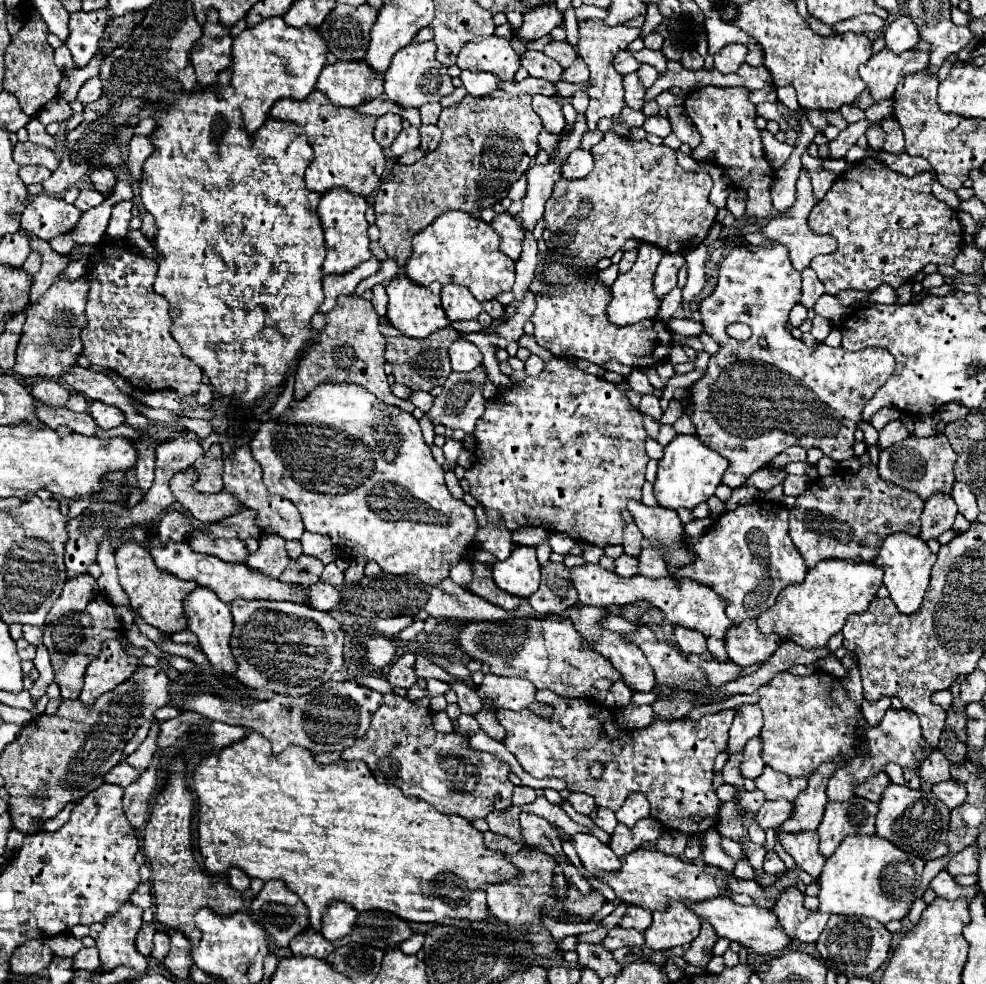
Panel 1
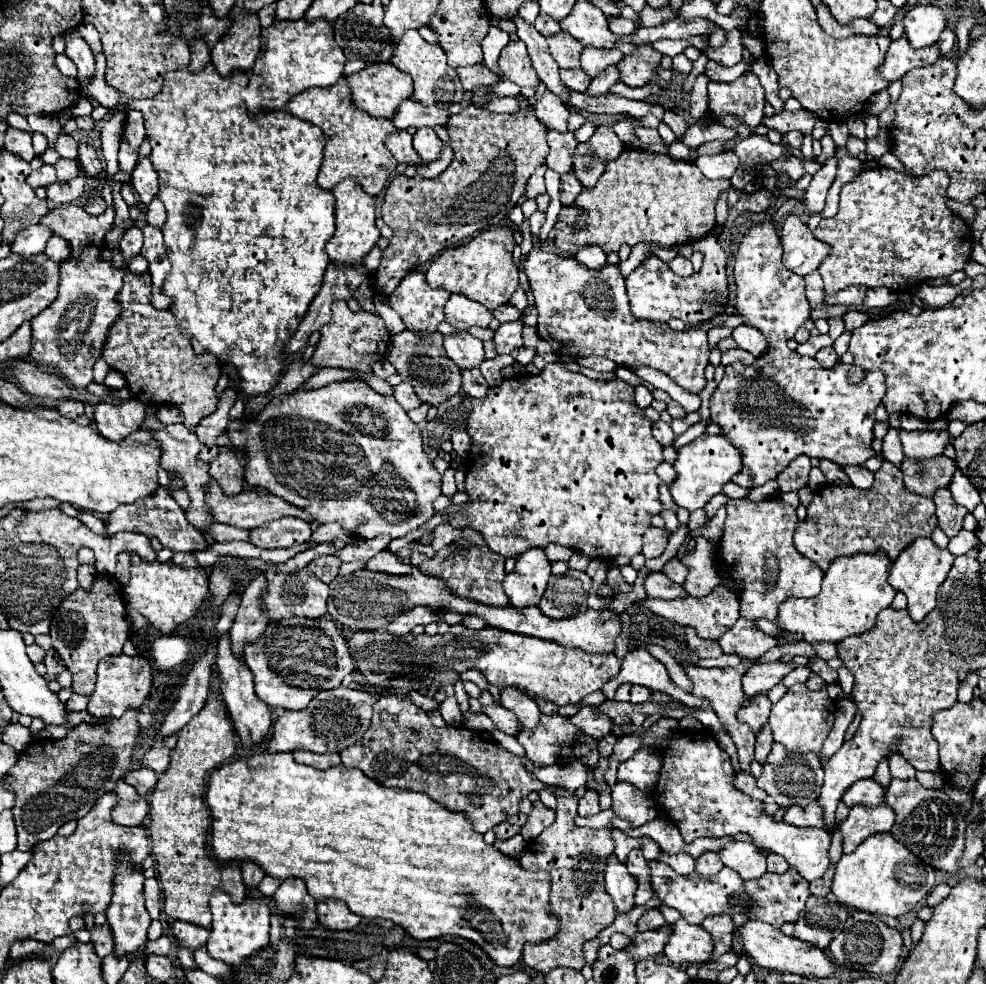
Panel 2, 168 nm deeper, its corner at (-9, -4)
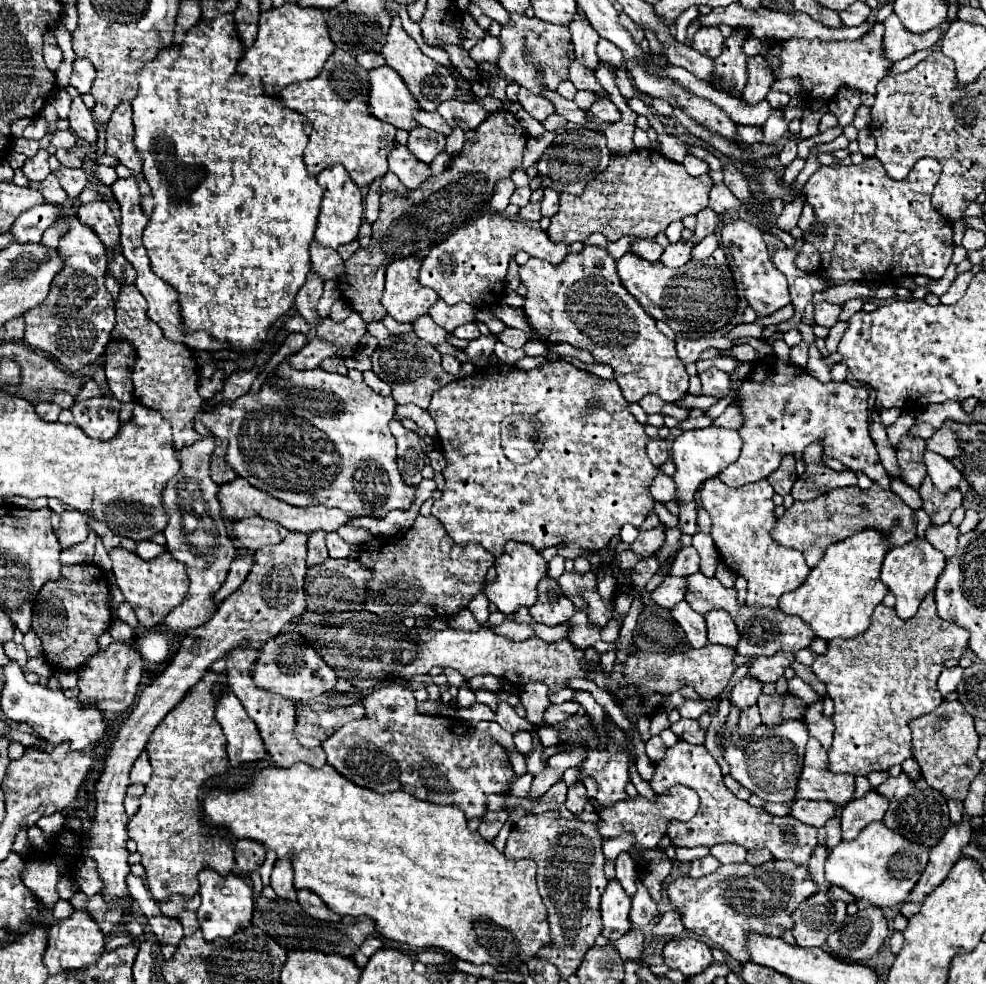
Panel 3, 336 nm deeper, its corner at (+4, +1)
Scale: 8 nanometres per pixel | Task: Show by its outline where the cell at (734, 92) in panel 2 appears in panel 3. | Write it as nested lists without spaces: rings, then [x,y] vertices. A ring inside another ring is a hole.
[[[740,27],[732,29],[732,35],[724,41],[724,51],[720,53],[720,57],[714,59],[716,75],[724,81],[734,83],[736,91],[740,93],[748,79],[746,77],[746,55],[742,51],[744,41],[746,41],[746,33]]]

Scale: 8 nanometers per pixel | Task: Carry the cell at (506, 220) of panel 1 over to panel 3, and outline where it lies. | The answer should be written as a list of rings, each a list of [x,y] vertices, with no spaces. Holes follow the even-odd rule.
[[[584,247],[576,255],[568,255],[564,263],[552,265],[548,261],[530,259],[520,267],[520,281],[528,289],[524,299],[524,313],[534,325],[534,333],[544,343],[570,343],[576,349],[586,349],[596,363],[614,369],[614,381],[620,385],[628,403],[638,403],[647,394],[658,395],[664,403],[676,403],[688,393],[688,373],[676,355],[674,341],[662,335],[656,321],[640,307],[640,303],[620,283],[616,261],[606,247]]]

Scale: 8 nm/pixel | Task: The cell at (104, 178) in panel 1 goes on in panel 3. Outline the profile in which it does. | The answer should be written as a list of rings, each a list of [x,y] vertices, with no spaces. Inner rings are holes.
[[[54,131],[52,133],[52,141],[50,145],[54,147],[64,147],[64,149],[72,149],[76,145],[76,135],[72,131]]]

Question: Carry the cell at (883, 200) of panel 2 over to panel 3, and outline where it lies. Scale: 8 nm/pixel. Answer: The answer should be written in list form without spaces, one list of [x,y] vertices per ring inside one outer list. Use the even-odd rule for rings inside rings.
[[[876,157],[860,165],[820,167],[804,185],[806,201],[814,207],[818,221],[826,225],[824,237],[804,233],[822,253],[820,273],[832,285],[864,281],[894,285],[908,275],[940,279],[954,253],[953,230],[930,203],[932,189],[942,173],[936,159],[920,159],[906,179],[890,179]]]

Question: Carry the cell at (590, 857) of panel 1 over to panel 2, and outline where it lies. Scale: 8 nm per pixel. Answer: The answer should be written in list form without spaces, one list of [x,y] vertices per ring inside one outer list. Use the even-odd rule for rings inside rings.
[[[609,856],[605,866],[605,888],[613,898],[619,912],[627,912],[633,908],[633,896],[637,892],[637,880],[629,874],[627,866],[617,860],[617,856]]]

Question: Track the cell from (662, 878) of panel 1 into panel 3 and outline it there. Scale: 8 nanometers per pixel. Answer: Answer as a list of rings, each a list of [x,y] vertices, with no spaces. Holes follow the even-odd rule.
[[[770,859],[762,867],[748,863],[722,865],[712,875],[700,879],[678,877],[666,887],[666,895],[682,913],[686,929],[700,937],[708,937],[712,945],[724,949],[740,963],[750,961],[746,949],[746,939],[750,933],[782,937],[786,929],[794,927],[792,911],[796,911],[804,899],[812,897],[812,893],[818,893],[818,885],[810,875],[808,865],[796,865],[780,859]]]

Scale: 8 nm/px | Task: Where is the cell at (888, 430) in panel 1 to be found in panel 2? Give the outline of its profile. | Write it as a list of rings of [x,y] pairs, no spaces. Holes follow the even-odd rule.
[[[889,414],[889,426],[899,432],[905,458],[933,458],[933,456],[943,454],[943,448],[951,438],[947,430],[943,430],[943,432],[931,432],[931,430],[907,432],[901,428],[900,418],[897,415],[901,414]]]

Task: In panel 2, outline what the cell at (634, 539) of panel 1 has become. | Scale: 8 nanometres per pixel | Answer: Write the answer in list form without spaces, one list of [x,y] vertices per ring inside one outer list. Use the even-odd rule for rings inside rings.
[[[649,528],[649,532],[645,532],[643,536],[643,556],[649,558],[657,558],[663,554],[665,546],[667,546],[667,532],[661,528]]]

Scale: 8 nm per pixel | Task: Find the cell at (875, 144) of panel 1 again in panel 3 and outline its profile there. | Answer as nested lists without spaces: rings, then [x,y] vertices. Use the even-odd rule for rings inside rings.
[[[842,87],[832,99],[828,109],[838,117],[840,125],[850,125],[856,109],[860,107],[860,91],[852,91],[852,87]]]

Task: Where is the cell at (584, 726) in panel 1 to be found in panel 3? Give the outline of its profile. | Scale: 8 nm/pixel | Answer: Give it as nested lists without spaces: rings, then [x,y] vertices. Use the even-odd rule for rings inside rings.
[[[678,741],[674,747],[666,749],[666,757],[654,765],[654,775],[650,779],[652,789],[664,789],[672,785],[686,785],[694,789],[700,797],[700,809],[690,821],[672,821],[668,827],[668,837],[676,847],[714,847],[718,843],[738,843],[746,849],[770,849],[776,859],[790,859],[794,863],[806,863],[816,847],[816,827],[808,827],[790,817],[774,817],[764,809],[752,807],[748,801],[732,795],[724,783],[720,765],[706,751],[704,745],[690,745]]]

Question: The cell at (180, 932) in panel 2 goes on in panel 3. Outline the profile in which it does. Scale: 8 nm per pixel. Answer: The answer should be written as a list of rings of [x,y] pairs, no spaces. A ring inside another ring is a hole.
[[[172,895],[172,899],[168,899],[168,903],[160,903],[162,913],[168,915],[168,917],[176,917],[184,909],[196,911],[198,907],[200,907],[200,897],[198,895],[194,895],[192,899],[180,899],[180,895]]]

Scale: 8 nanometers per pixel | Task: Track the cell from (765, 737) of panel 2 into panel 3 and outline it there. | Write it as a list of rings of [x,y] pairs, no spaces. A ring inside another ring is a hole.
[[[754,705],[754,707],[748,707],[748,709],[744,709],[742,713],[740,713],[740,723],[738,723],[738,727],[740,727],[740,731],[742,731],[742,735],[748,735],[752,729],[756,729],[758,725],[760,725],[762,721],[760,721],[760,713],[758,713],[758,707]]]

